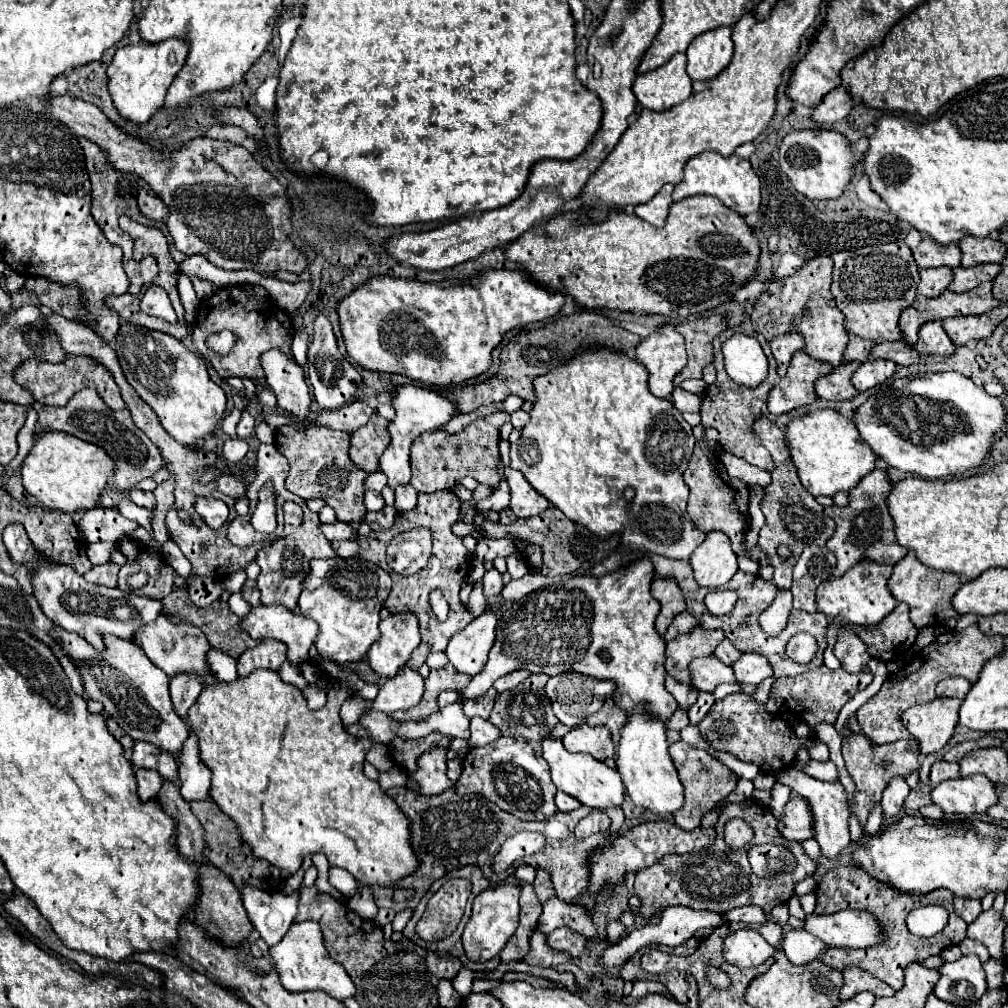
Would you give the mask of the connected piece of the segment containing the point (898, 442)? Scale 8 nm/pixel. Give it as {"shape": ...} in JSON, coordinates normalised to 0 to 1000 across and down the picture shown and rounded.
{"shape":[[[934,369],[904,377],[892,375],[882,383],[878,381],[870,385],[870,393],[862,393],[862,397],[850,405],[846,419],[854,435],[866,444],[870,454],[880,458],[880,462],[918,476],[932,476],[939,472],[957,472],[961,466],[975,460],[975,456],[983,450],[987,437],[993,435],[993,425],[999,419],[999,407],[993,395],[981,393],[959,373],[951,369]]]}

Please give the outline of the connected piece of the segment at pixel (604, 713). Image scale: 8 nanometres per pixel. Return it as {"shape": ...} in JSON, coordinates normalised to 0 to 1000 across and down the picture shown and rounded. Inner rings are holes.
{"shape":[[[602,692],[600,698],[598,698],[598,702],[582,712],[582,718],[602,720],[602,722],[606,724],[606,730],[610,732],[610,736],[614,734],[614,724],[618,722],[620,716],[622,716],[622,706],[618,706],[618,704],[608,696],[608,692]]]}

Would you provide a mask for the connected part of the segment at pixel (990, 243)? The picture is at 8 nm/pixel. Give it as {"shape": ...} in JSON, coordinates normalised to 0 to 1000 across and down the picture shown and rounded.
{"shape":[[[959,234],[955,238],[951,238],[951,246],[953,246],[953,264],[961,266],[961,264],[969,264],[969,262],[979,262],[979,260],[995,260],[999,246],[985,236],[965,236]]]}

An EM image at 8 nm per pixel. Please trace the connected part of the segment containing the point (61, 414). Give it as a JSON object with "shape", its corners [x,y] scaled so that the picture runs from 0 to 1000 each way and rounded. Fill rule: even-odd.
{"shape":[[[92,385],[78,387],[63,405],[45,403],[39,409],[39,421],[43,423],[43,427],[66,429],[70,433],[76,433],[80,437],[86,437],[102,444],[114,456],[112,476],[114,476],[114,482],[120,486],[132,484],[136,478],[150,474],[158,464],[164,462],[158,444],[138,425],[134,425],[128,407],[106,405],[106,401],[100,397],[100,393]]]}

